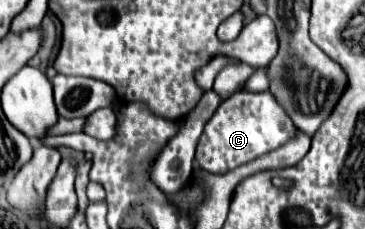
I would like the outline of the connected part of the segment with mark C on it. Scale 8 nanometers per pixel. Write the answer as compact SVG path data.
M236 92L232 98L224 100L214 116L206 122L196 148L196 164L212 174L226 174L240 164L246 164L264 152L270 152L286 144L296 132L296 126L286 116L282 106L270 92Z

